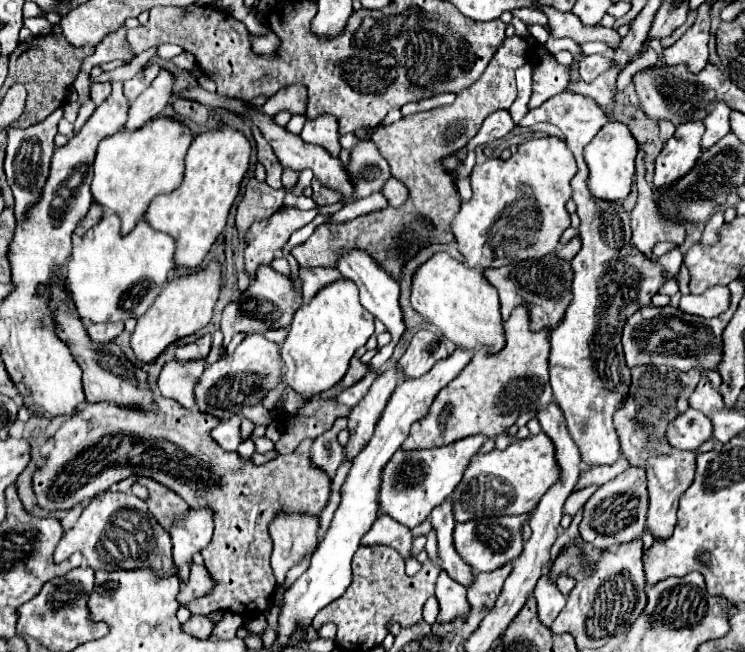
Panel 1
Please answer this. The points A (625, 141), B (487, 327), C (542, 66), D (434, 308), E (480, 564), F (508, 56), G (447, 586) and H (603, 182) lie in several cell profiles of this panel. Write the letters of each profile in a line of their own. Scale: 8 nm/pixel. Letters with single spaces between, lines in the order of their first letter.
A H
B D
C
E
F
G

